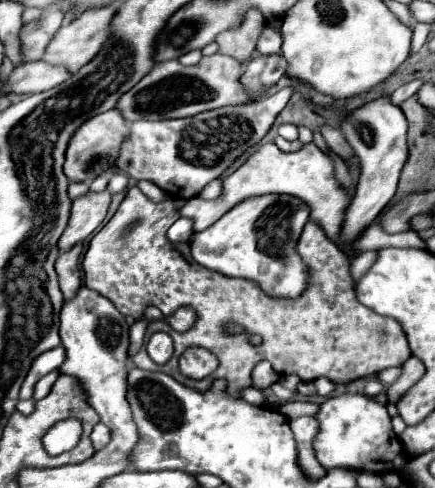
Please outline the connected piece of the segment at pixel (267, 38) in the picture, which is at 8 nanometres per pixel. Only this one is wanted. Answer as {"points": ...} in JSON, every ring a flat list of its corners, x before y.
{"points":[[266,27,264,33,258,39,258,51,262,55,278,55,280,53,280,45,282,45,280,35,272,27]]}

